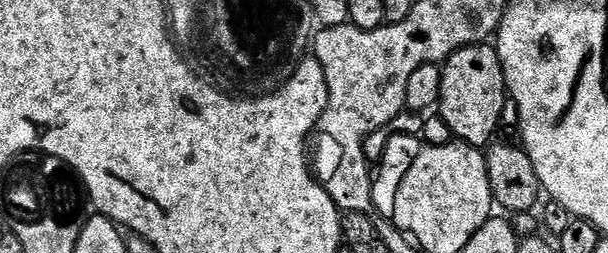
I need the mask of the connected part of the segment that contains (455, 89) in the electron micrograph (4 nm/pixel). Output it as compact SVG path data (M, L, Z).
M471 45L453 51L441 64L442 80L438 83L438 111L442 114L447 129L454 134L451 136L470 145L474 145L477 139L484 138L486 130L490 127L489 121L482 119L482 114L490 107L490 94L494 91L494 75L496 79L495 48L478 46Z

